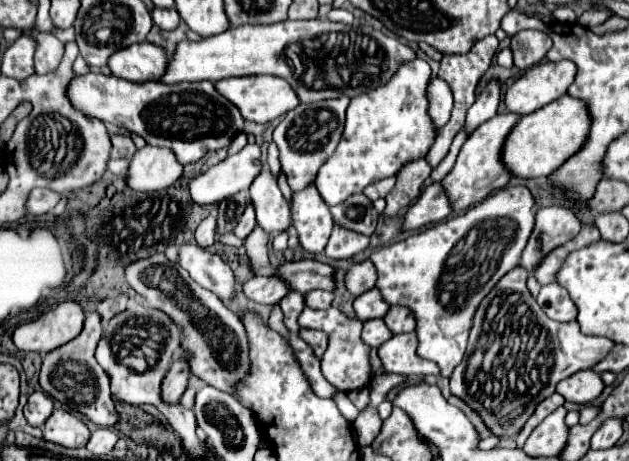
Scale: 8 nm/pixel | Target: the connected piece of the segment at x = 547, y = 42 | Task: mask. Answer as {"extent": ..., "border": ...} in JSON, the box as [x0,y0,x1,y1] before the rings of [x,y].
{"extent":[511,29,553,69],"border":[[[537,29],[519,31],[511,39],[513,61],[519,69],[529,69],[529,67],[533,67],[545,59],[551,45],[553,45],[553,41],[547,33],[541,33]]]}

